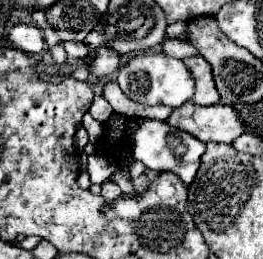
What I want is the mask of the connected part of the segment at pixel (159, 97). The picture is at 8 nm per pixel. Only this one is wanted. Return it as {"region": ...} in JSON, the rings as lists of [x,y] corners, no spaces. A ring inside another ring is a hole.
{"region":[[[150,52],[150,54],[132,56],[118,70],[116,82],[128,98],[132,98],[140,104],[148,104],[148,106],[156,106],[160,102],[170,108],[178,108],[184,102],[188,102],[194,94],[194,80],[192,80],[190,72],[184,68],[182,60],[166,56],[164,52]]]}

